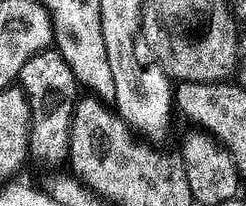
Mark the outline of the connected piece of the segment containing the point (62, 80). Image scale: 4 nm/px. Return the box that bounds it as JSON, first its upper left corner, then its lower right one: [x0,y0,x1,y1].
[18,48,82,162]

